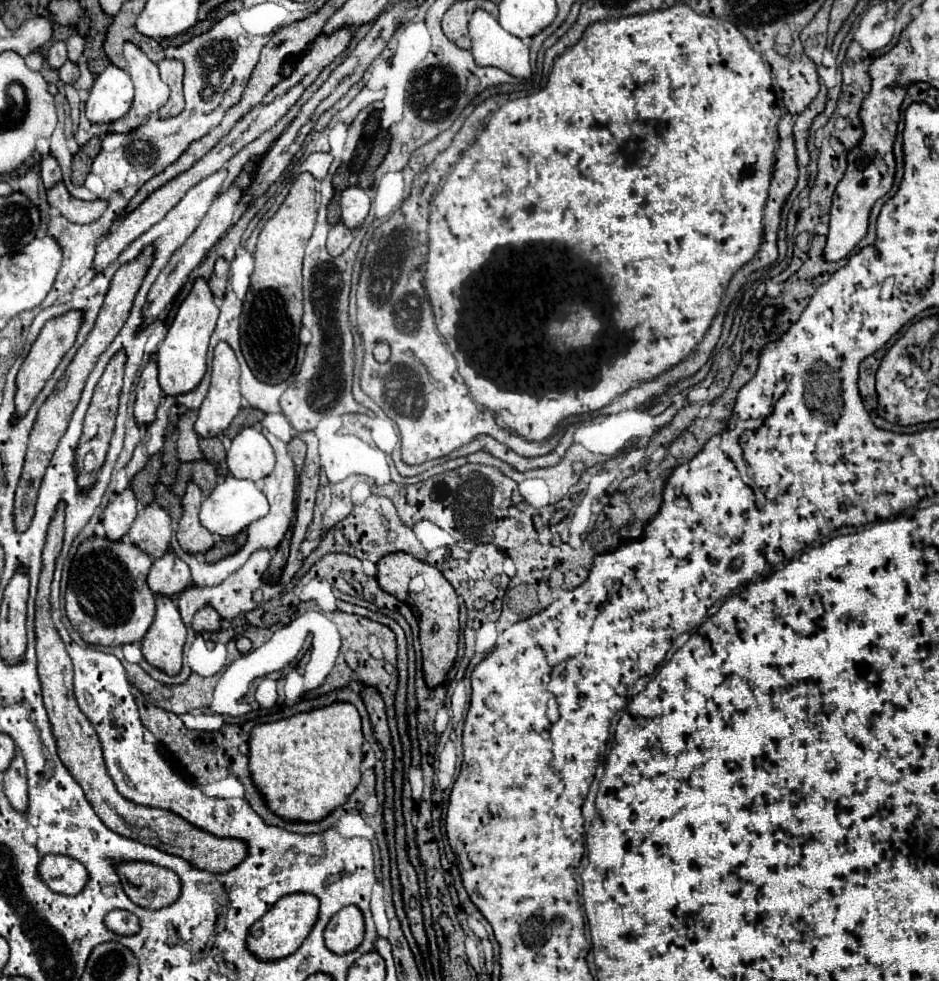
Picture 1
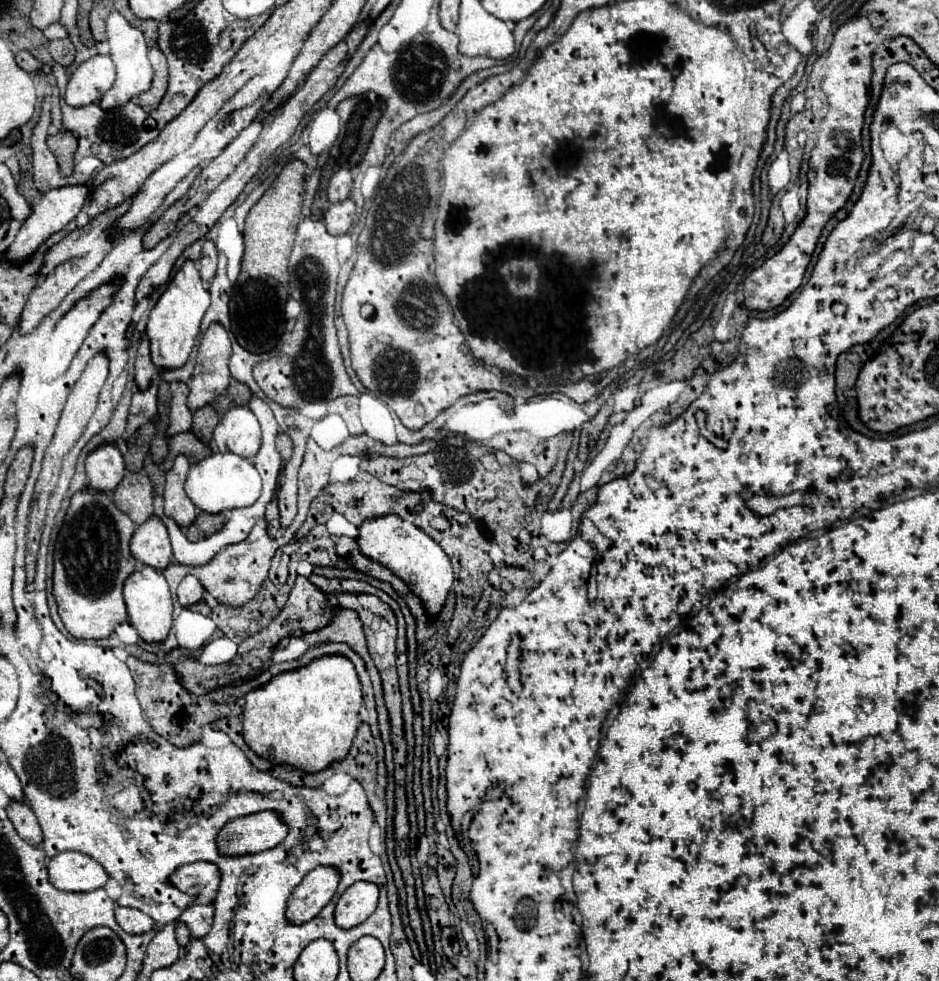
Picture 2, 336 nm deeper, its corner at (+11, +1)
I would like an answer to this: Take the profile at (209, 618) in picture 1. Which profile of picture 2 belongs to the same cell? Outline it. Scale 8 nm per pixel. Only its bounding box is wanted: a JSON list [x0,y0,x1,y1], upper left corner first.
[177,575,203,607]

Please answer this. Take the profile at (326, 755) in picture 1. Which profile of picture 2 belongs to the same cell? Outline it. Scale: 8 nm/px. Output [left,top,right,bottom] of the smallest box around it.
[243,655,363,773]

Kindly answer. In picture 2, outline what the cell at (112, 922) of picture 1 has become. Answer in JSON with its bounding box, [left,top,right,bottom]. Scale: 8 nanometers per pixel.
[115,907,155,935]

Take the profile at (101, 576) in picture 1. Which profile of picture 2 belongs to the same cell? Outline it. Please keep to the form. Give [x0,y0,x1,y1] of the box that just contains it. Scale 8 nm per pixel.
[53,487,137,639]

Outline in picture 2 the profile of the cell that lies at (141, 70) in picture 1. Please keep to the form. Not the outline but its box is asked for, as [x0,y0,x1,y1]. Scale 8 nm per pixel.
[96,11,153,109]

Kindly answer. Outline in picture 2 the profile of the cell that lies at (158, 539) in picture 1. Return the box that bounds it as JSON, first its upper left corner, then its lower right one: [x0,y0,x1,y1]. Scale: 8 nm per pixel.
[113,471,153,523]

